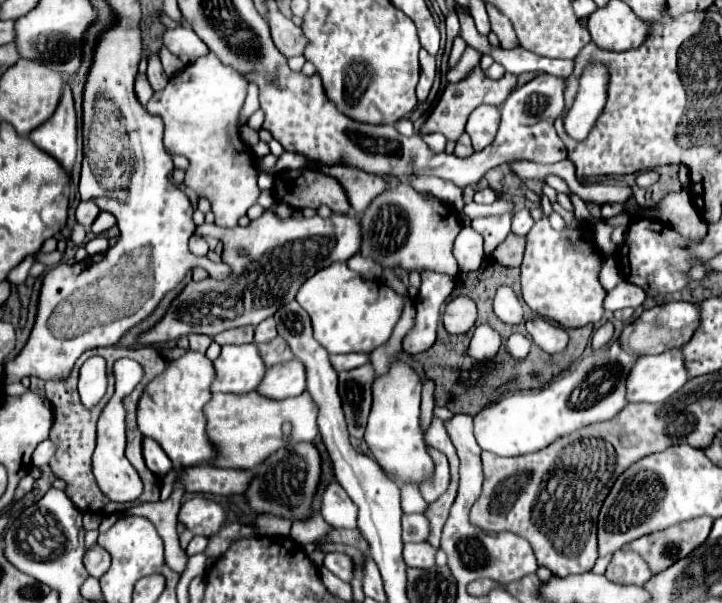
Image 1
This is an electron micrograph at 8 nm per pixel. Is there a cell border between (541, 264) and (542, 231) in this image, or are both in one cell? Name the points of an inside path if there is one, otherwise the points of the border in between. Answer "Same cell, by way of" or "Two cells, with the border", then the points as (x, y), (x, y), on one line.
Same cell, by way of (537, 248)

